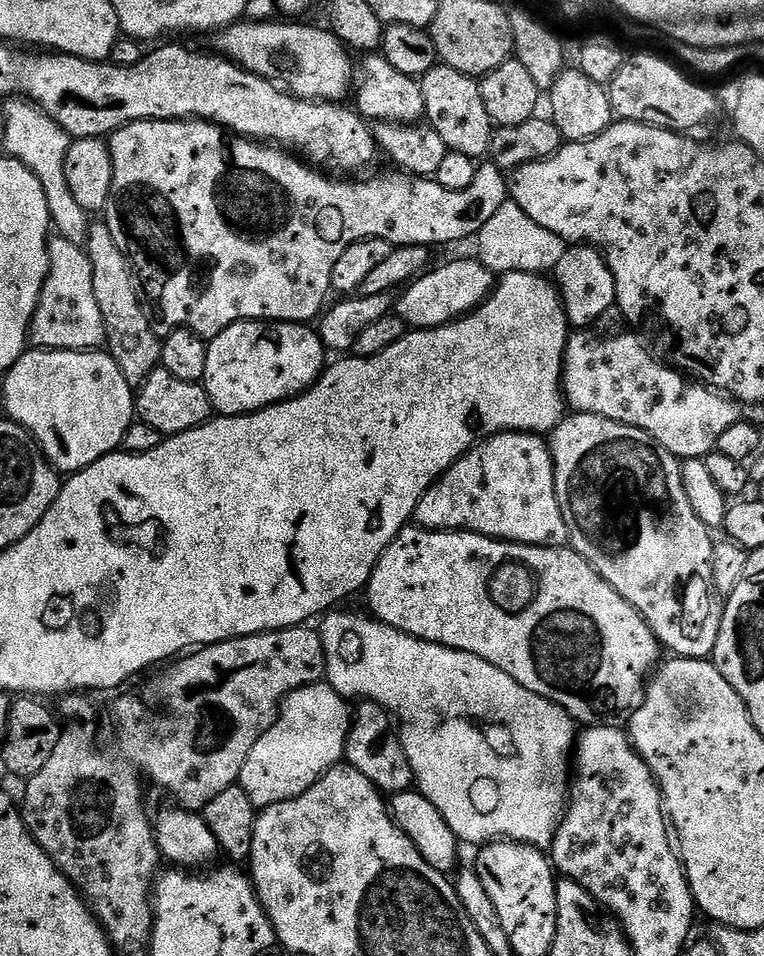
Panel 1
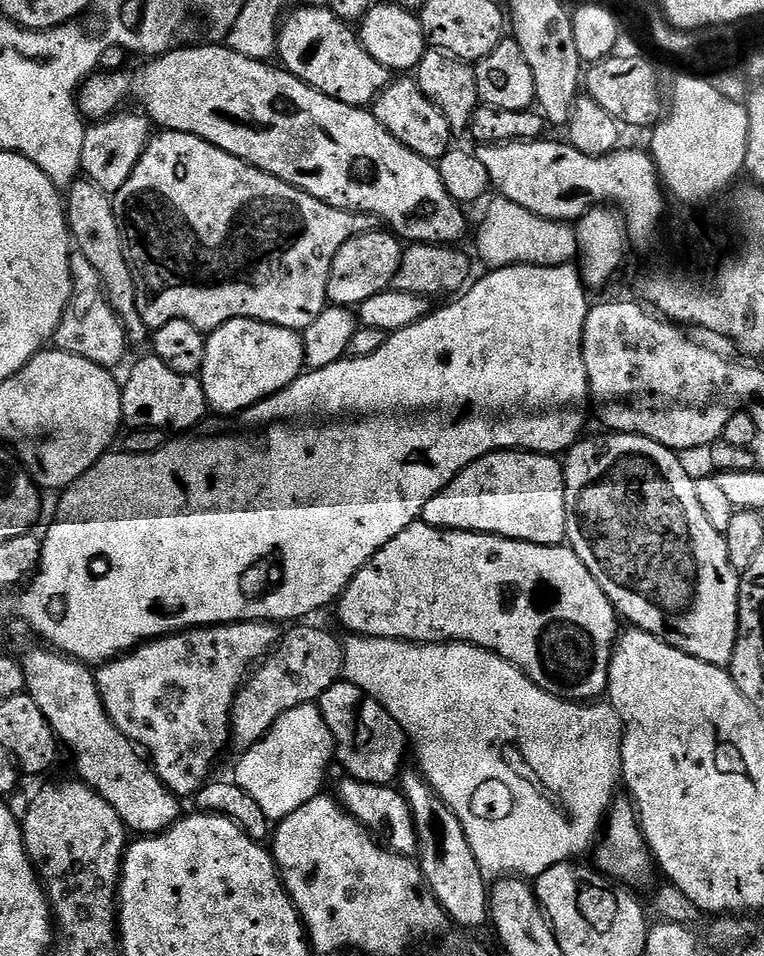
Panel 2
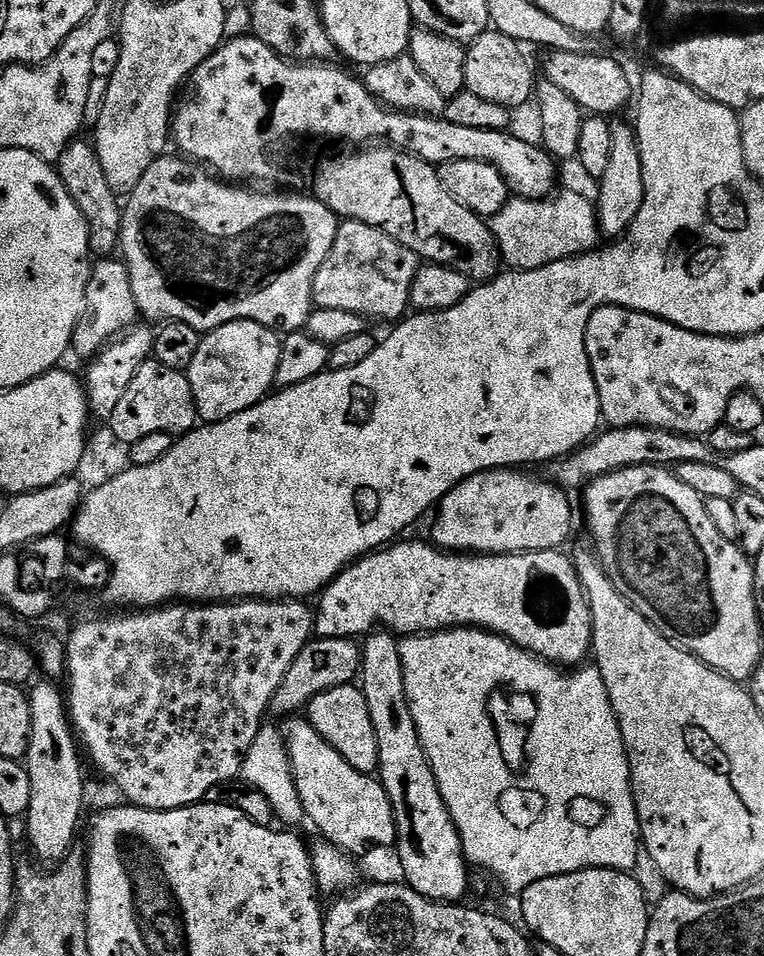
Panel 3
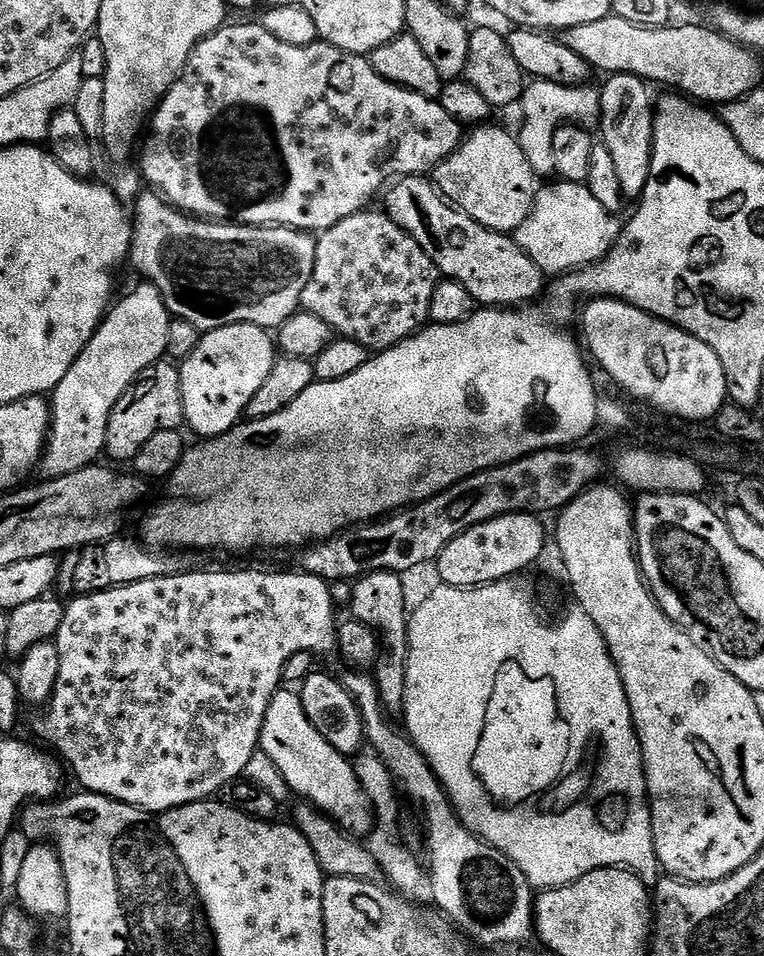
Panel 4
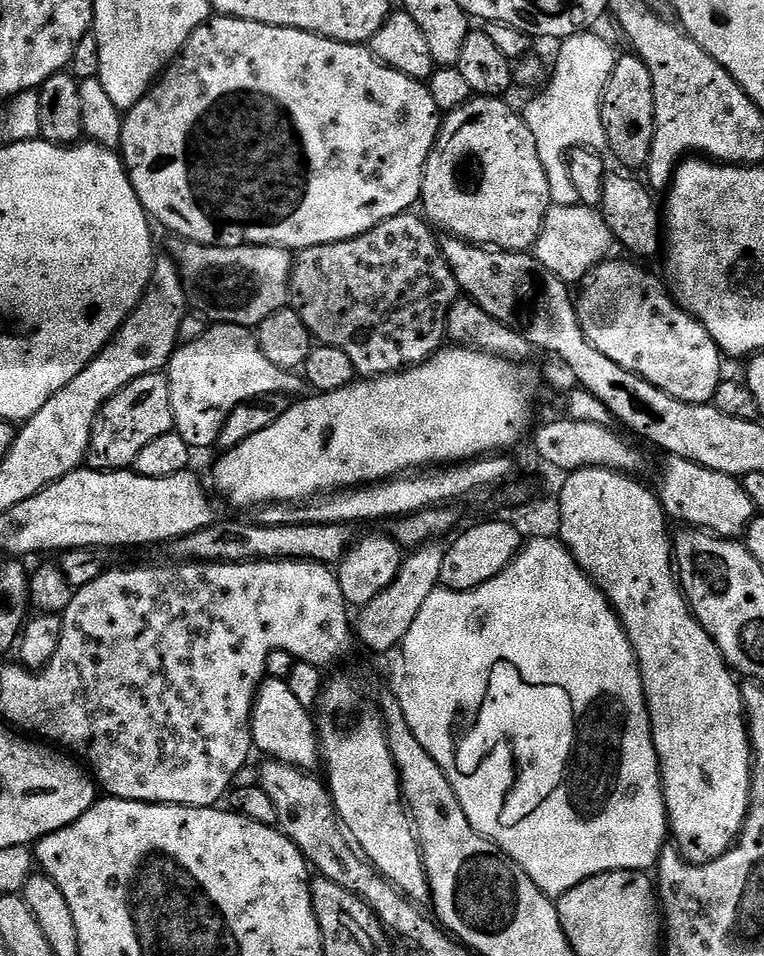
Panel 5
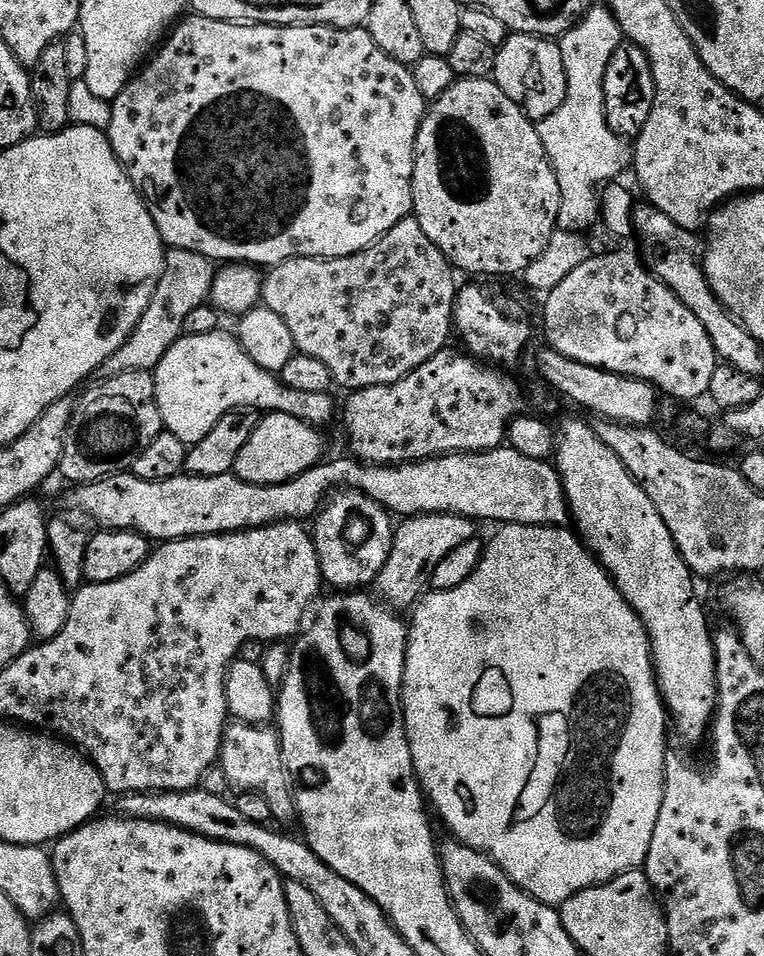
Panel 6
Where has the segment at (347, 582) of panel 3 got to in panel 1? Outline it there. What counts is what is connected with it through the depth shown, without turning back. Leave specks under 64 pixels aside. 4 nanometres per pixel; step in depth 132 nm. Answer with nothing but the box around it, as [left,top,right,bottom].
[367,526,662,726]

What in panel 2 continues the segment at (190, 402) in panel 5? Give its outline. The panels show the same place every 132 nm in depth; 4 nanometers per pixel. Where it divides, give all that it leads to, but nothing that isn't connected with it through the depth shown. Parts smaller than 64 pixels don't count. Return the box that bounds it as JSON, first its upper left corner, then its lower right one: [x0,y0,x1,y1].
[200,318,305,418]

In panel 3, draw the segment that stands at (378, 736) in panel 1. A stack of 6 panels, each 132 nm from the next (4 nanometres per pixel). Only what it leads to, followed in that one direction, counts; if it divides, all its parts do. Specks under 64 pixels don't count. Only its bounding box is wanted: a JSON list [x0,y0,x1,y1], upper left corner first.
[306,684,379,774]

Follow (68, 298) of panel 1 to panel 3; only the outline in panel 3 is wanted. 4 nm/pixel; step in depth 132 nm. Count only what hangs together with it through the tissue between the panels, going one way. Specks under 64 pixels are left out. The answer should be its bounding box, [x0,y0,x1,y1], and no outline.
[72,258,138,358]

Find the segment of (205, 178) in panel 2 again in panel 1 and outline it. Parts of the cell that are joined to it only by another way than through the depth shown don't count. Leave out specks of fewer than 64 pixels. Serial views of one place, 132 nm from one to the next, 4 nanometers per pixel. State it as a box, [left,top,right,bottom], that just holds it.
[102,120,510,341]

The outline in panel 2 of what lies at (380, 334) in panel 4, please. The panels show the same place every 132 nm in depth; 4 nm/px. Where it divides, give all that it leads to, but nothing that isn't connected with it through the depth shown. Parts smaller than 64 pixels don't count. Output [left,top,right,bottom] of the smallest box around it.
[326,231,405,309]

